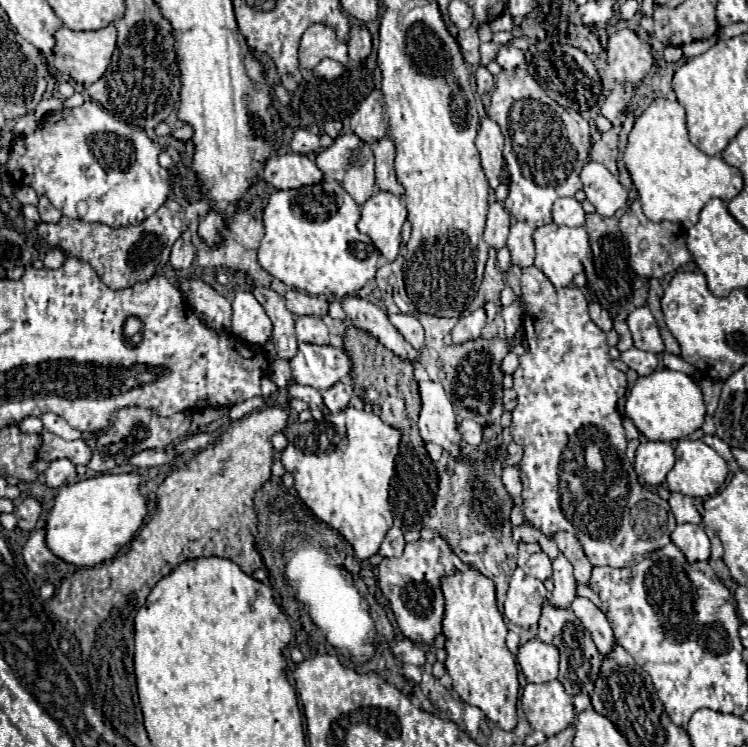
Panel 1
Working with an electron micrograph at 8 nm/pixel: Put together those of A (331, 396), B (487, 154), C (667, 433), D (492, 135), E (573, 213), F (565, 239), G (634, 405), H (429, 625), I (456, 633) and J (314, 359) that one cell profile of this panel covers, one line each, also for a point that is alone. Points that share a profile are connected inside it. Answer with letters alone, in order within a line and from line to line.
A
B D
C G
E
F
H
I
J

